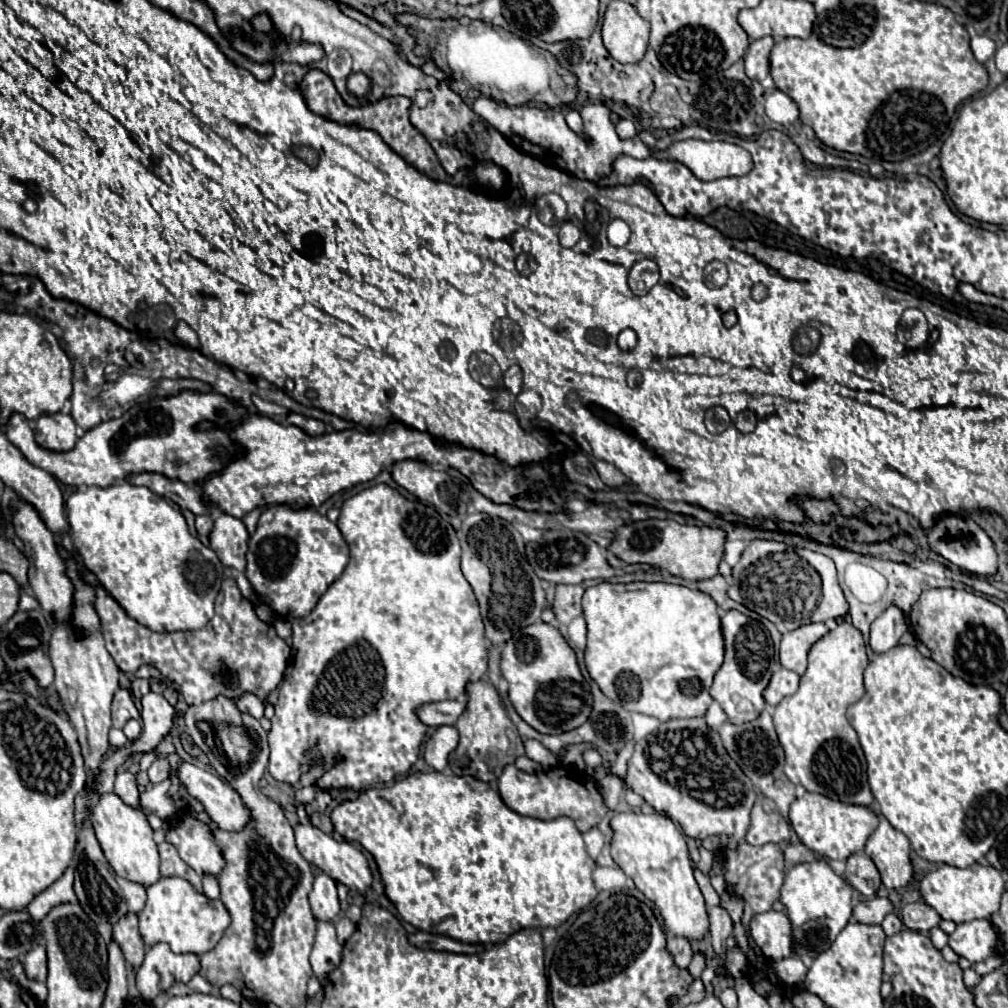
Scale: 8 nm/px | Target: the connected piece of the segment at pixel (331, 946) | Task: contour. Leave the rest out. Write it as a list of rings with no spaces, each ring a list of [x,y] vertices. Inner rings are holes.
[[[317,920],[317,934],[315,934],[315,944],[311,952],[311,968],[315,976],[321,978],[323,984],[327,980],[327,974],[341,962],[341,950],[343,948],[337,942],[333,922]]]

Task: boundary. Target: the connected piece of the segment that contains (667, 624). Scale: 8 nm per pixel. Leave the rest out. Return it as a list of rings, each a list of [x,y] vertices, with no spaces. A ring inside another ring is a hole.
[[[601,582],[587,588],[587,594],[583,596],[583,616],[589,630],[585,664],[607,698],[621,702],[631,712],[641,712],[659,718],[661,722],[673,718],[697,718],[707,712],[711,706],[709,688],[725,656],[721,616],[711,596],[667,582]]]

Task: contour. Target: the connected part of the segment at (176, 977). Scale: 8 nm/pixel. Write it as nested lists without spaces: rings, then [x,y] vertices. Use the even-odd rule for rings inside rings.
[[[155,944],[147,950],[137,970],[137,990],[143,1000],[153,1000],[167,992],[173,982],[189,982],[199,972],[195,954],[173,954],[167,944]]]

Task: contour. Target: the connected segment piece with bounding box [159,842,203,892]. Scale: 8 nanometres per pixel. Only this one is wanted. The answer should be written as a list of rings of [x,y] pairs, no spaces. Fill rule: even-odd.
[[[163,842],[163,844],[159,844],[159,854],[161,854],[161,876],[165,876],[165,878],[169,878],[169,876],[185,878],[197,892],[203,892],[203,888],[201,888],[201,876],[195,874],[195,870],[191,870],[179,858],[175,846]]]

